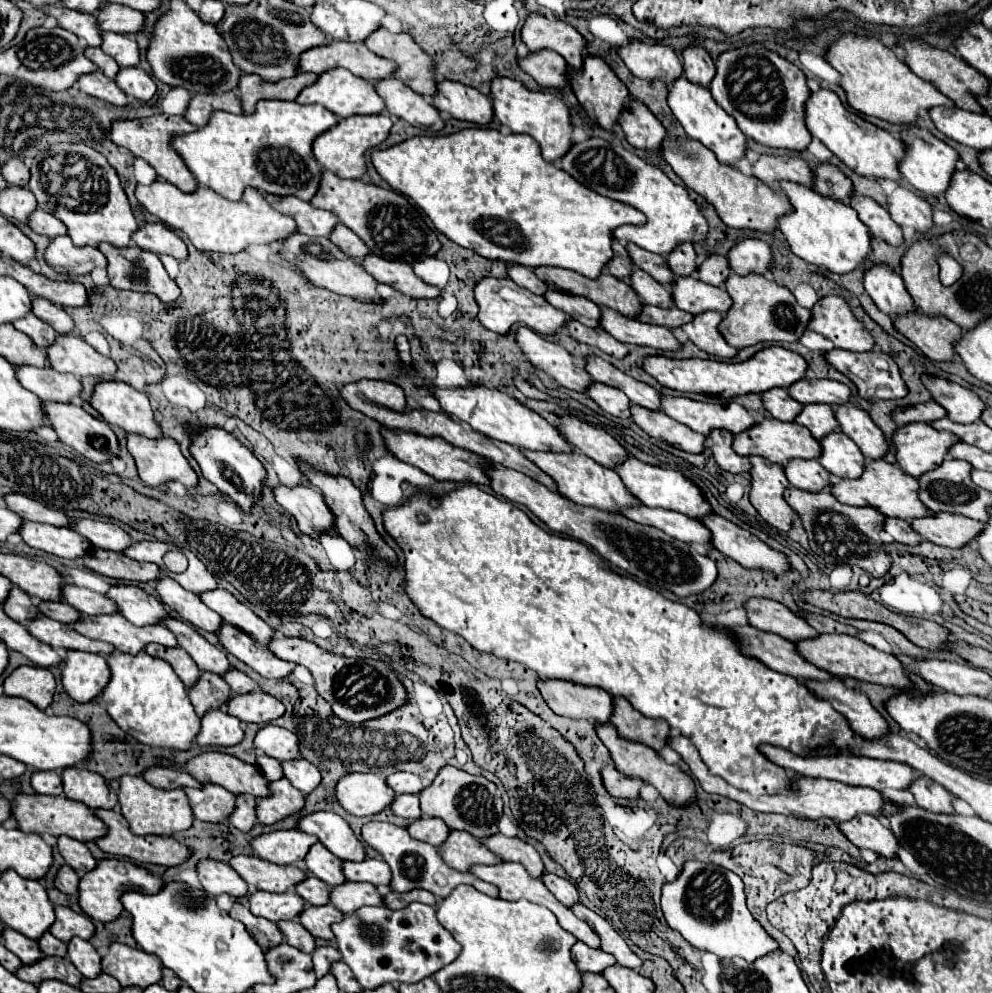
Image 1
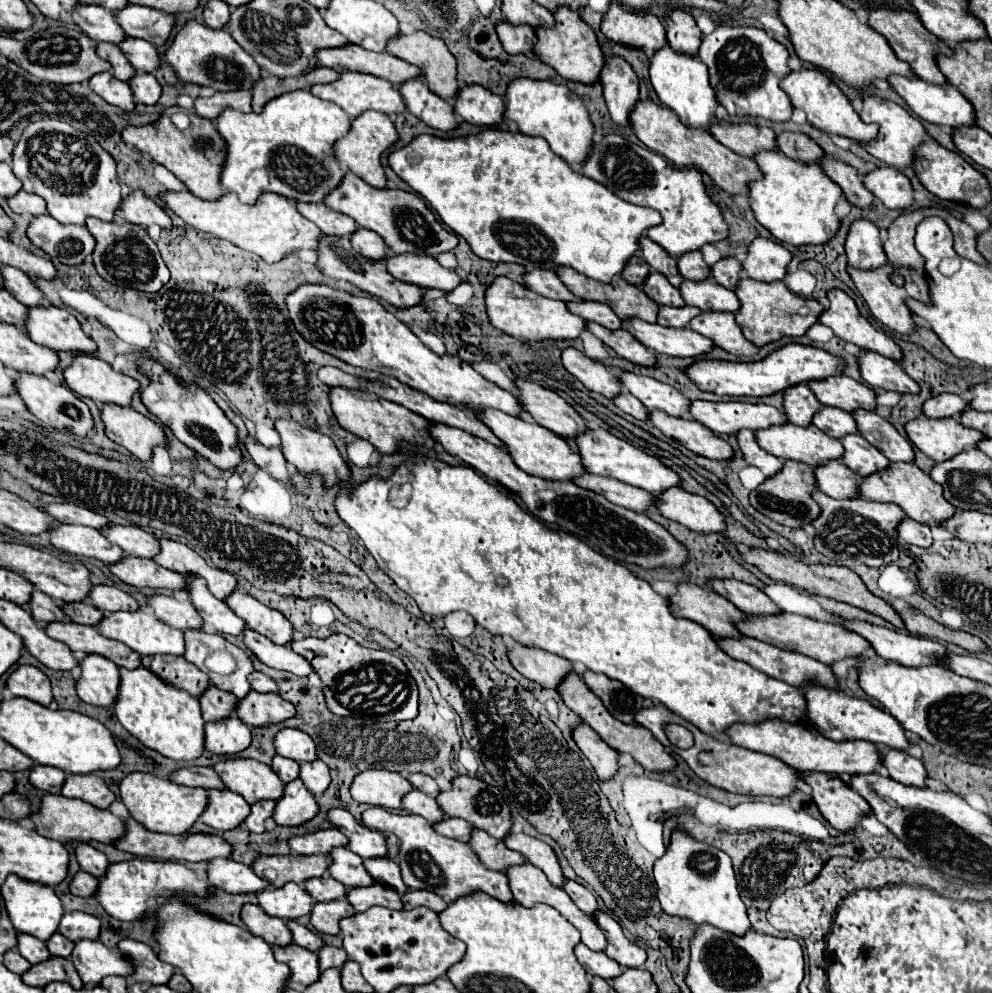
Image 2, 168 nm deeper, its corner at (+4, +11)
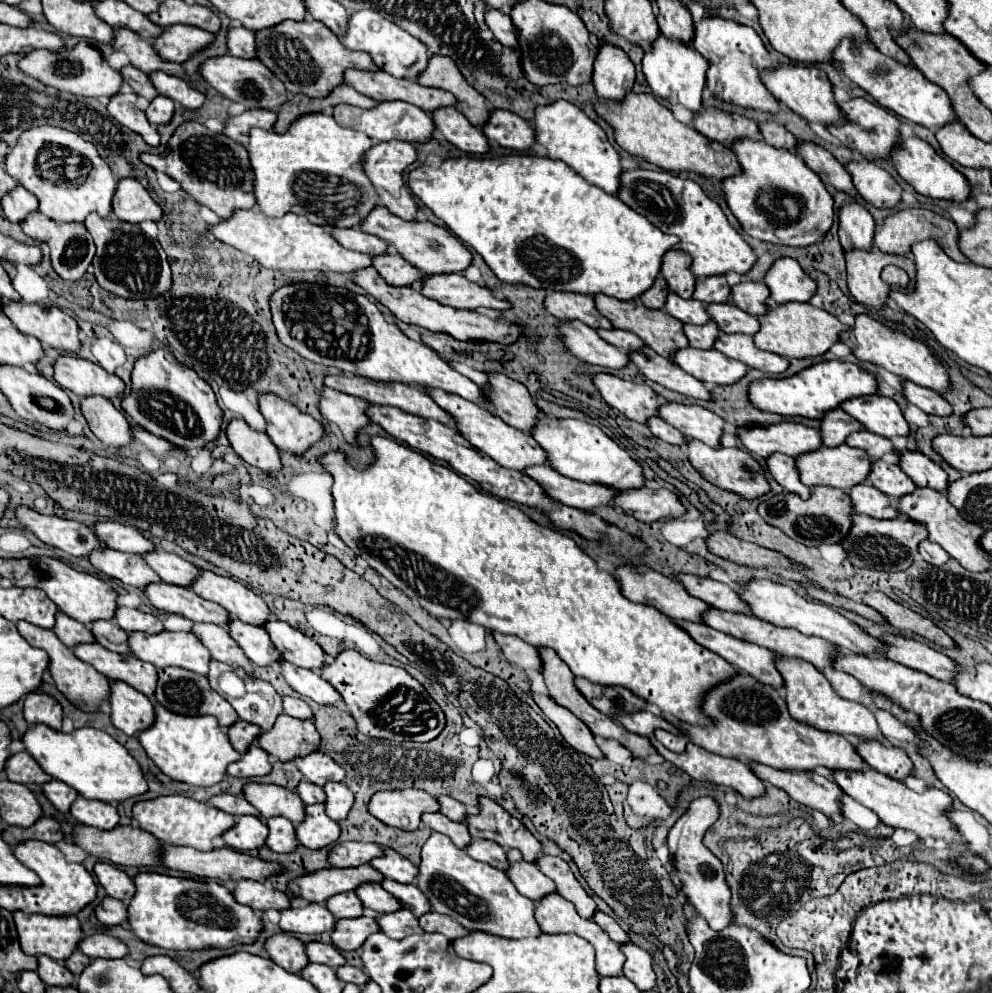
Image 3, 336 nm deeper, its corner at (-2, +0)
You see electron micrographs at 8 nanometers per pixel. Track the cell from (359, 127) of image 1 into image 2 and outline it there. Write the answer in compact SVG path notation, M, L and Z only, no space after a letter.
M363 112L361 116L353 118L349 132L333 144L333 156L337 158L337 162L345 170L351 170L359 178L363 178L367 184L371 184L371 186L385 186L387 180L385 180L383 168L381 168L381 154L395 140L397 140L397 130L395 130L393 122L391 122L391 118L387 114Z

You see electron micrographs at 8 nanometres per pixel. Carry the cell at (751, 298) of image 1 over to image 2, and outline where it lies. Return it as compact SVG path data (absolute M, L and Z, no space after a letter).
M741 278L735 294L741 300L741 308L735 312L735 322L743 330L743 336L755 346L765 346L781 336L803 336L823 312L823 306L817 300L795 296L781 280L761 282L753 278Z

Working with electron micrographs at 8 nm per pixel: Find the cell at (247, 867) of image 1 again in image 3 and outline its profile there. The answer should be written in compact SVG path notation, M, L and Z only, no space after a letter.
M371 865L353 869L323 869L291 881L291 891L309 903L323 903L337 893L355 891L365 883L381 883L385 877Z

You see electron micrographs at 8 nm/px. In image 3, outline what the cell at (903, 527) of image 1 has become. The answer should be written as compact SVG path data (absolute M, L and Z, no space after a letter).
M923 541L919 545L919 553L931 565L943 565L943 563L949 561L949 553L943 547L939 547L937 543L931 543L931 541Z

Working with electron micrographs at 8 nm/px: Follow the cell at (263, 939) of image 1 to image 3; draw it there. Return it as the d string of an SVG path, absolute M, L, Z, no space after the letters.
M287 933L273 935L267 941L265 949L267 949L269 959L273 959L279 967L291 973L299 973L309 963L307 953L305 953L305 943L301 943L297 937L287 935Z

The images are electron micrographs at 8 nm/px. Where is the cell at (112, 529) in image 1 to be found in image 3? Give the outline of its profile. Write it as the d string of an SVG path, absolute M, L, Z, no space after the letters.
M155 551L155 555L143 555L147 559L147 563L151 563L151 569L155 573L159 573L159 577L171 585L179 585L189 589L193 585L193 581L199 577L199 569L173 555L173 553L165 553L165 551Z

